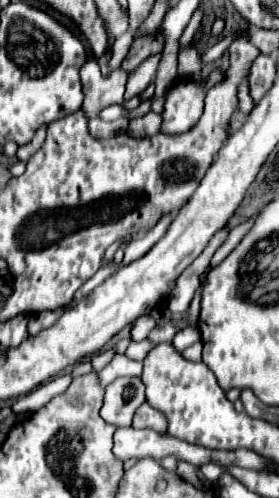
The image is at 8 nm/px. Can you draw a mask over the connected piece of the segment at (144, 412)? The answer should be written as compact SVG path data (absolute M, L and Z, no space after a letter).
M144 402L136 410L132 426L134 428L150 428L150 430L166 430L166 420L156 408L152 408L148 402Z

